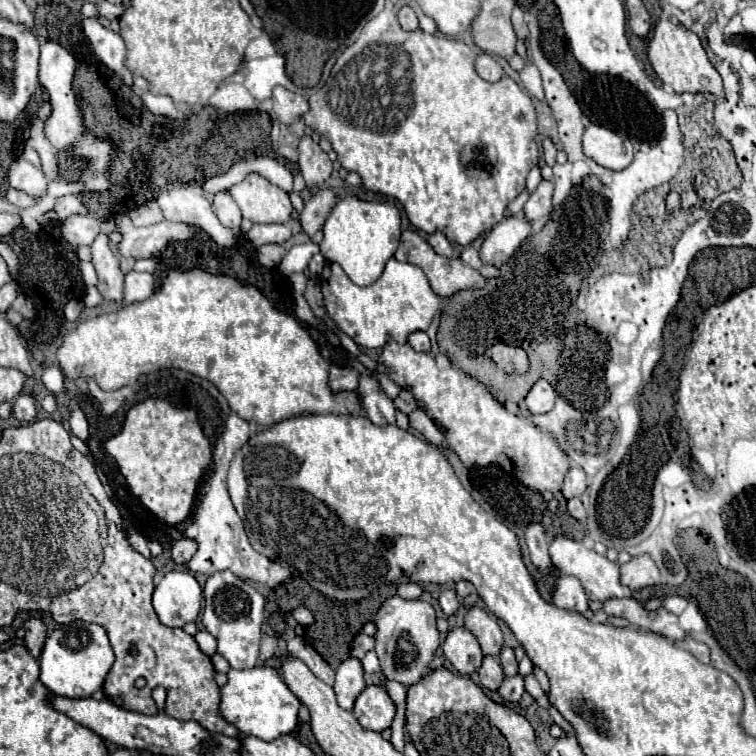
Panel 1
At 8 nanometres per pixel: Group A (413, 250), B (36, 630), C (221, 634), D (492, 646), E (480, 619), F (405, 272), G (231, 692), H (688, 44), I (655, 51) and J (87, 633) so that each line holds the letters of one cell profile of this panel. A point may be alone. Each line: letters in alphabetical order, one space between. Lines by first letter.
A
B
C
D E
F
G
H I
J

